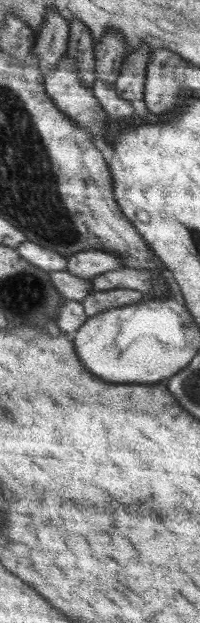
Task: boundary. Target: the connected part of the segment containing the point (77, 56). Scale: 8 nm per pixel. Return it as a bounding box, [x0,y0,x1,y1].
[67,18,95,86]

